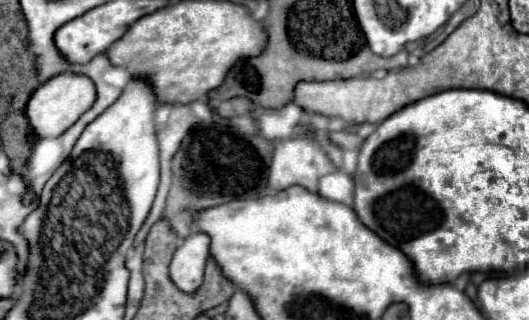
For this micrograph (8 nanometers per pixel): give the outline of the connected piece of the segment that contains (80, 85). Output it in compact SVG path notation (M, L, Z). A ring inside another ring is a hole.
M61 73L47 83L43 83L29 99L25 107L25 115L29 119L29 127L39 139L55 139L63 135L93 103L95 103L95 87L89 77L75 75L75 73Z

